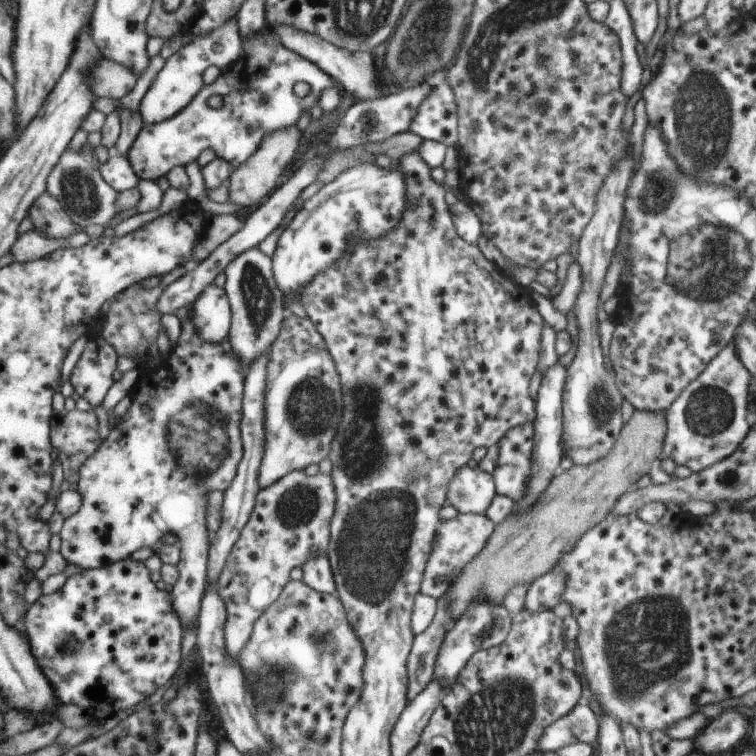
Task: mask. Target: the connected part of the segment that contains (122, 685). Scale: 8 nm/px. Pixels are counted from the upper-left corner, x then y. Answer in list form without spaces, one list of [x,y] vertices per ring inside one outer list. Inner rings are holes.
[[[132,558],[112,564],[111,566],[101,567],[100,569],[83,570],[69,578],[63,590],[52,595],[44,595],[31,606],[26,615],[27,636],[33,648],[33,654],[37,656],[38,663],[49,676],[50,683],[56,688],[57,696],[62,703],[79,706],[96,718],[106,720],[116,716],[122,710],[130,710],[132,706],[142,704],[150,696],[154,696],[162,686],[170,684],[181,670],[184,656],[184,625],[181,615],[178,614],[175,604],[172,604],[173,594],[170,590],[160,590],[158,584],[152,580],[152,572],[144,562],[136,562]]]

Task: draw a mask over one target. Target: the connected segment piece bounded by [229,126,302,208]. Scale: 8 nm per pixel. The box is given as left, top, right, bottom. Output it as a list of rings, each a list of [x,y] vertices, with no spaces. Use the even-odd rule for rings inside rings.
[[[298,126],[280,130],[270,134],[262,144],[261,150],[249,162],[238,168],[231,177],[230,202],[240,207],[250,208],[256,204],[262,204],[267,198],[277,191],[282,185],[284,172],[292,164],[292,160],[298,154],[299,140],[302,132]]]

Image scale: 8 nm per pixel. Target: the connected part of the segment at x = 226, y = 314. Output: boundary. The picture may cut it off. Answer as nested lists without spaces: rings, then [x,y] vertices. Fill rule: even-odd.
[[[211,285],[194,304],[195,324],[210,343],[226,341],[233,329],[233,304],[226,288]]]

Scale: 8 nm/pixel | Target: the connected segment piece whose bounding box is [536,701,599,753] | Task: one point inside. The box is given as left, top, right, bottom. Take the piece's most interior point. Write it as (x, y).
(581, 725)

